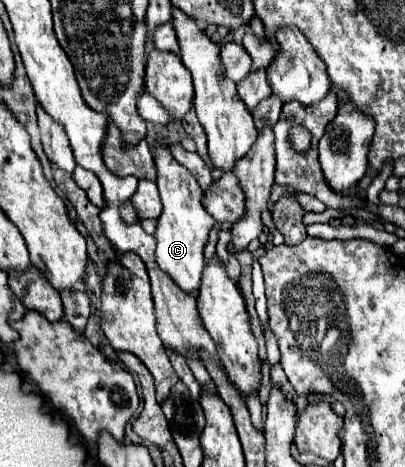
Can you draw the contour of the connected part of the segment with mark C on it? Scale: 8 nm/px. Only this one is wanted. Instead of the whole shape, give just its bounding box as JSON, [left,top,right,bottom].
[155,146,215,294]

